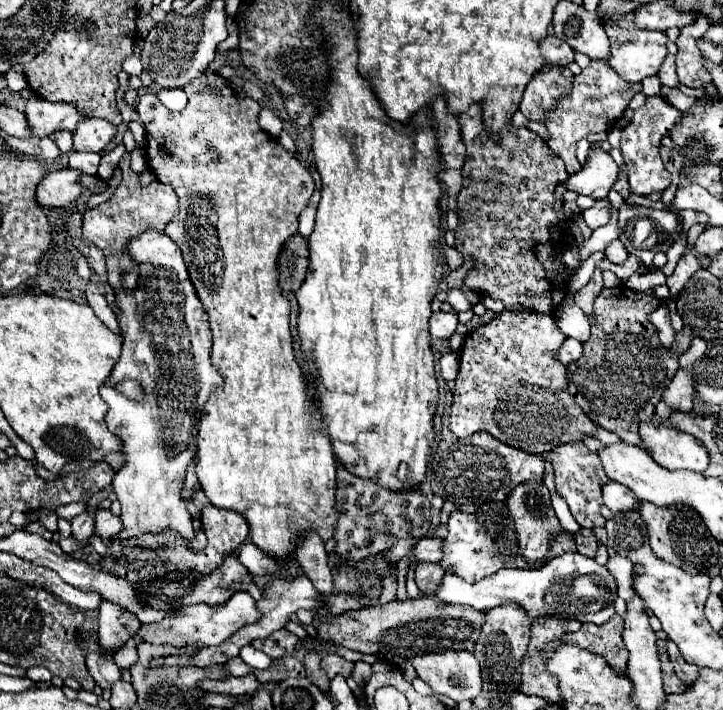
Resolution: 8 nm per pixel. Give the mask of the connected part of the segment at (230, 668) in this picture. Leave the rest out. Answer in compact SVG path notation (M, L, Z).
M239 656L233 658L233 660L229 660L223 668L225 668L231 676L245 676L247 672L251 672L251 666L247 666Z

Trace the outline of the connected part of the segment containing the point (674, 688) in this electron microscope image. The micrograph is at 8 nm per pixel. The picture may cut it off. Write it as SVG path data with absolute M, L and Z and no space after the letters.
M657 640L657 654L659 654L659 660L661 660L663 690L667 694L683 694L687 690L687 686L683 686L683 682L673 672L673 664L671 664L671 660L667 656L667 650L665 650L665 640Z

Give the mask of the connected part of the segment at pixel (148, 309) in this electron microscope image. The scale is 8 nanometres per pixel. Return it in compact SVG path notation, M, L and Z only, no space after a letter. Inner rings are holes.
M147 230L147 232L143 232L139 238L135 238L135 240L129 242L127 252L129 252L129 256L135 258L137 264L139 264L139 286L133 290L133 294L115 290L115 294L117 294L117 308L119 308L119 316L117 316L117 318L119 318L119 326L121 326L121 334L123 334L123 350L121 350L121 358L119 358L119 362L115 364L115 368L113 368L107 384L101 388L101 398L103 398L103 400L107 402L107 406L109 406L107 416L105 416L107 428L121 438L121 442L123 442L123 450L121 450L121 452L125 454L125 466L123 466L123 468L115 474L115 478L113 478L113 490L115 490L115 494L117 494L117 500L121 502L121 522L123 522L123 528L121 528L119 534L113 534L113 536L109 536L109 538L111 538L111 540L131 540L131 538L139 538L139 536L143 536L143 534L161 534L163 530L173 528L175 532L179 532L179 536L181 536L185 542L191 542L191 540L195 538L193 518L189 516L189 512L187 512L187 508L185 508L185 504L183 504L183 500L181 500L181 488L183 488L183 482L185 482L185 470L187 470L189 462L193 460L193 456L195 456L195 452L197 452L197 428L199 428L201 408L203 408L203 404L209 400L211 392L223 384L223 378L221 378L221 374L217 372L217 368L213 368L213 364L211 364L211 360L209 360L209 348L211 348L209 316L207 316L207 312L205 312L205 308L203 308L203 304L201 304L201 300L199 300L199 296L197 296L197 290L195 290L191 278L189 278L189 272L187 272L187 266L185 266L185 260L183 260L183 252L179 250L179 246L177 246L169 236L159 234L159 232L155 232L155 230ZM125 378L133 378L133 380L139 380L139 382L143 384L143 394L145 394L145 396L143 396L143 402L135 404L133 400L123 398L123 396L115 390L113 384L117 384L117 382L121 382L121 380L125 380Z

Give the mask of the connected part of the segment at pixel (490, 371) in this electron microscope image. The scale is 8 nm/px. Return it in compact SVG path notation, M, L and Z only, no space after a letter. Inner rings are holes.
M503 310L495 314L489 324L469 332L461 348L461 366L455 380L453 406L449 414L451 432L459 438L465 438L485 430L503 444L529 454L545 454L559 444L579 442L583 440L583 436L595 436L597 424L591 422L589 416L585 416L585 412L577 408L573 396L569 396L567 366L555 358L563 340L565 334L559 330L555 318L537 312L513 314L509 310Z

